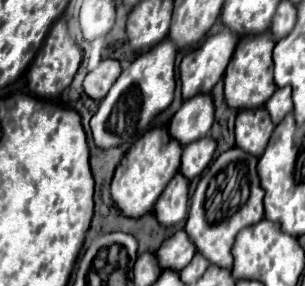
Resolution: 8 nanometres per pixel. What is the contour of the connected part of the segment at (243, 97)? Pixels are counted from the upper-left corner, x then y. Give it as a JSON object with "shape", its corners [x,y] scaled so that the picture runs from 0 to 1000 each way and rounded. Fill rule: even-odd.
{"shape":[[[892,119],[879,126],[826,126],[826,140],[787,140],[774,161],[774,182],[748,224],[741,266],[734,266],[734,329],[741,329],[741,364],[774,385],[833,385],[859,378],[885,336],[905,322],[898,266],[892,266],[892,175],[898,175],[905,140],[892,140]]]}

